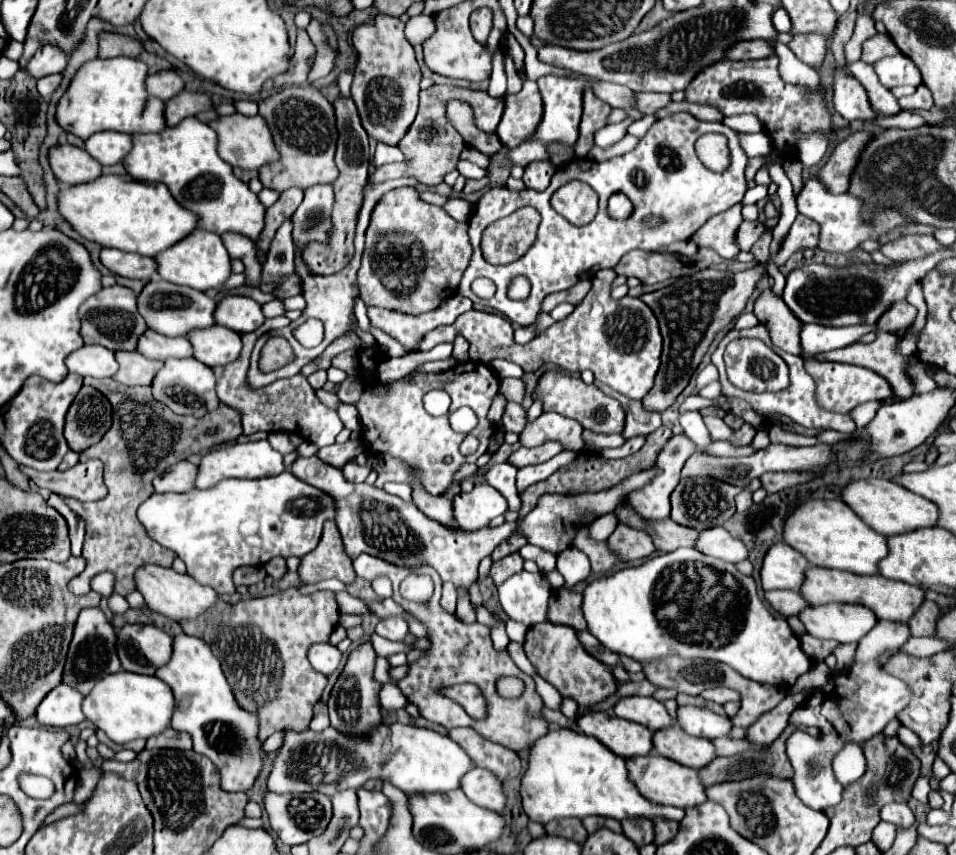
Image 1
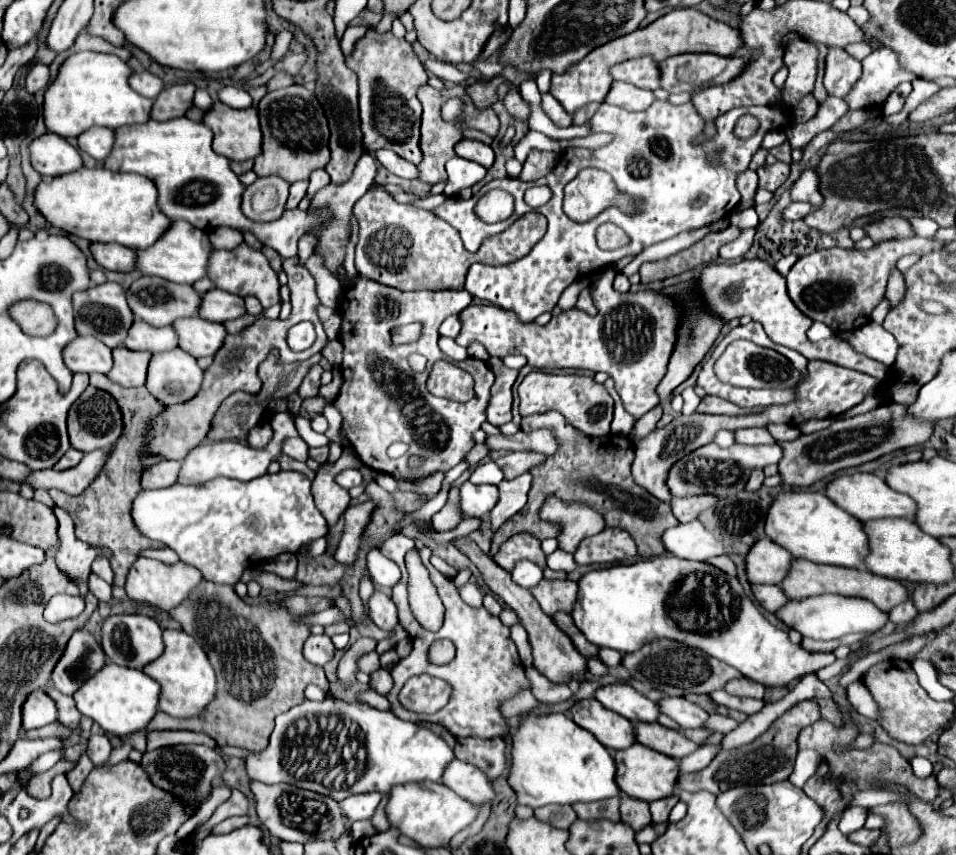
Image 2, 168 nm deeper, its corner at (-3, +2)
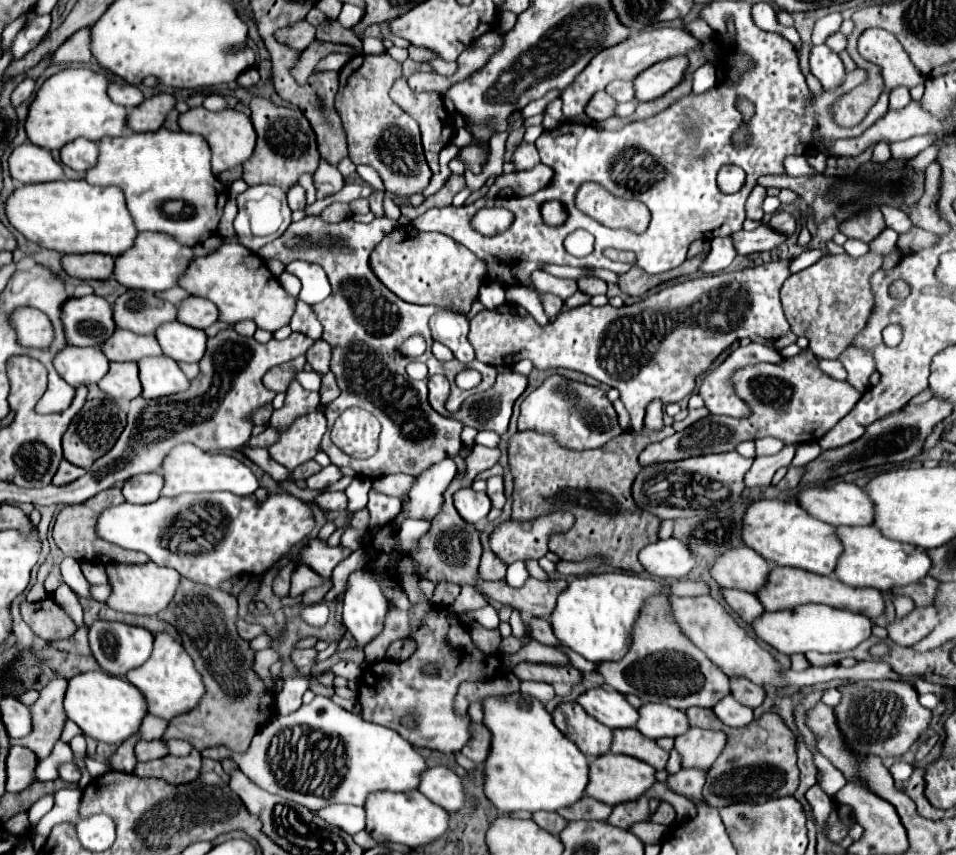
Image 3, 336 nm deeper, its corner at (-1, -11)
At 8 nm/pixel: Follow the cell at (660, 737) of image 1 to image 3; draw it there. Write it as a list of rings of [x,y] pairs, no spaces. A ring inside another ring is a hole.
[[[614,729],[614,737],[610,743],[610,753],[622,753],[636,759],[646,761],[654,769],[664,769],[668,761],[668,753],[656,745],[656,741],[644,737],[636,729]]]

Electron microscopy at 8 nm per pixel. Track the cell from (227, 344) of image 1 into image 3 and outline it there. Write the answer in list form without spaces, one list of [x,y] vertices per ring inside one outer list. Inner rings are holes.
[[[180,321],[160,325],[154,335],[162,347],[162,353],[172,357],[174,361],[198,363],[202,359],[202,353],[206,351],[206,333]]]

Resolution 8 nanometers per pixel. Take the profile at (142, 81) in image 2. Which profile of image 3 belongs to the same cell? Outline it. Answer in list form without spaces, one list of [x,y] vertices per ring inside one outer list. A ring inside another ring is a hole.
[[[124,81],[110,83],[108,89],[106,89],[106,93],[108,93],[108,97],[114,103],[118,103],[118,105],[122,105],[126,109],[134,109],[140,101],[144,101],[142,91],[138,87],[134,87],[134,85],[130,85],[130,83],[124,83]]]

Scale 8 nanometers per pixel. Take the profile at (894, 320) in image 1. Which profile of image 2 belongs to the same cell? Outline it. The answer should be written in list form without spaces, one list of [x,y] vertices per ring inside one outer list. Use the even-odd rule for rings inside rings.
[[[896,270],[892,272],[888,280],[888,288],[886,288],[886,300],[890,302],[890,308],[896,308],[904,300],[904,294],[906,294],[906,284],[904,284],[902,274]]]

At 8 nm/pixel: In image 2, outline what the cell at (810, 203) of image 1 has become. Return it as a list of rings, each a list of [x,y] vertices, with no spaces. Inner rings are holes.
[[[792,202],[788,208],[786,208],[786,212],[784,212],[784,218],[788,220],[794,220],[794,218],[804,218],[804,216],[808,216],[808,214],[812,214],[812,212],[816,212],[820,206],[812,206],[812,204],[806,204],[806,202]]]

